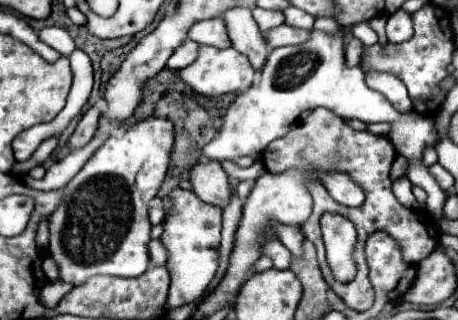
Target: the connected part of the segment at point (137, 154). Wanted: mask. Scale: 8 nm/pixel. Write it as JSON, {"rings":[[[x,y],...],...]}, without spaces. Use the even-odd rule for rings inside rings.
{"rings":[[[160,117],[138,121],[126,127],[120,137],[108,137],[88,159],[82,171],[78,171],[64,187],[64,201],[50,217],[48,247],[62,281],[80,285],[96,273],[138,277],[148,269],[148,243],[152,227],[148,221],[148,207],[164,183],[172,143],[172,121]]]}

